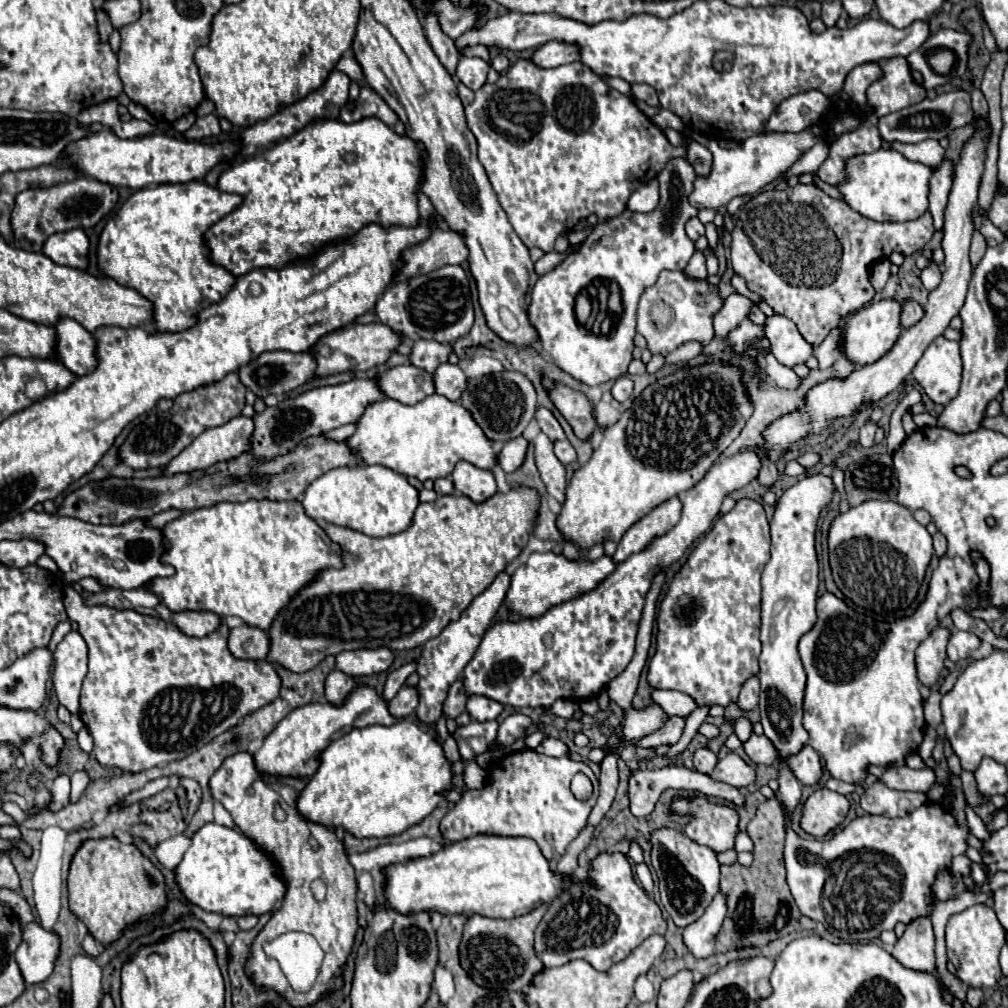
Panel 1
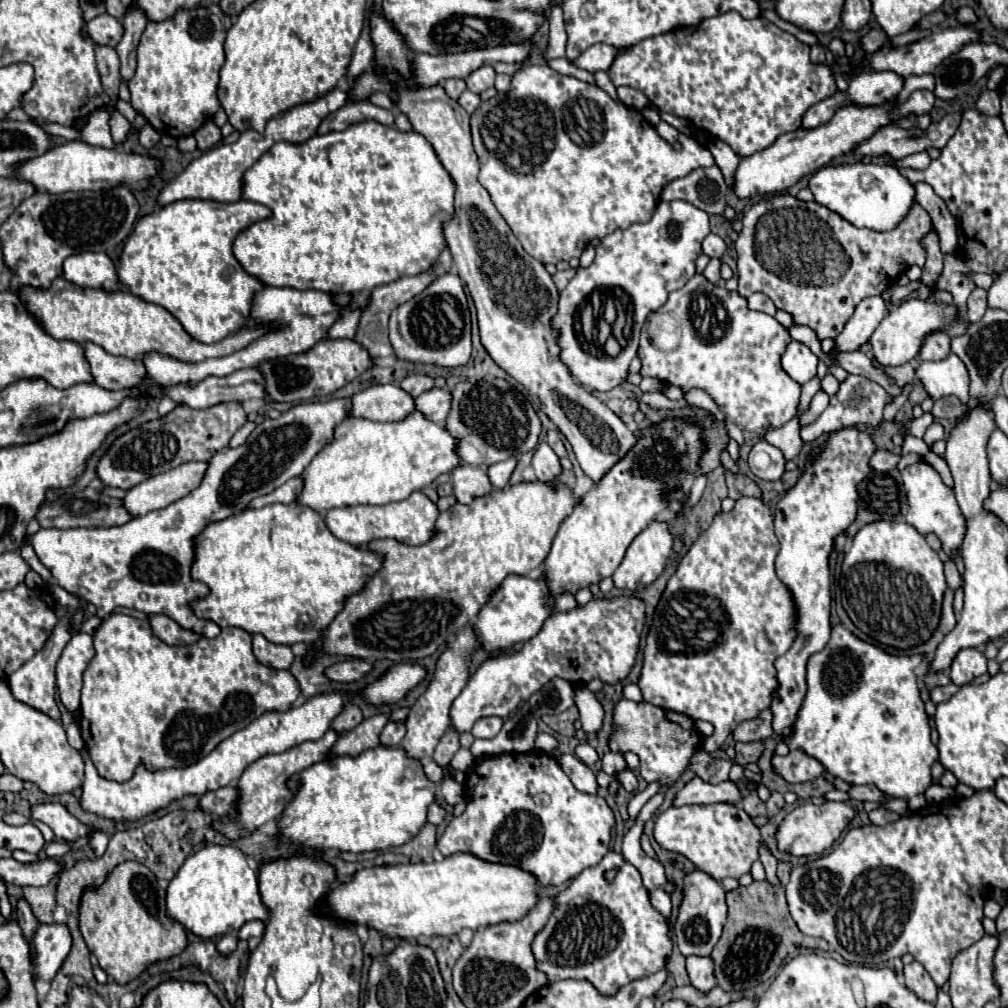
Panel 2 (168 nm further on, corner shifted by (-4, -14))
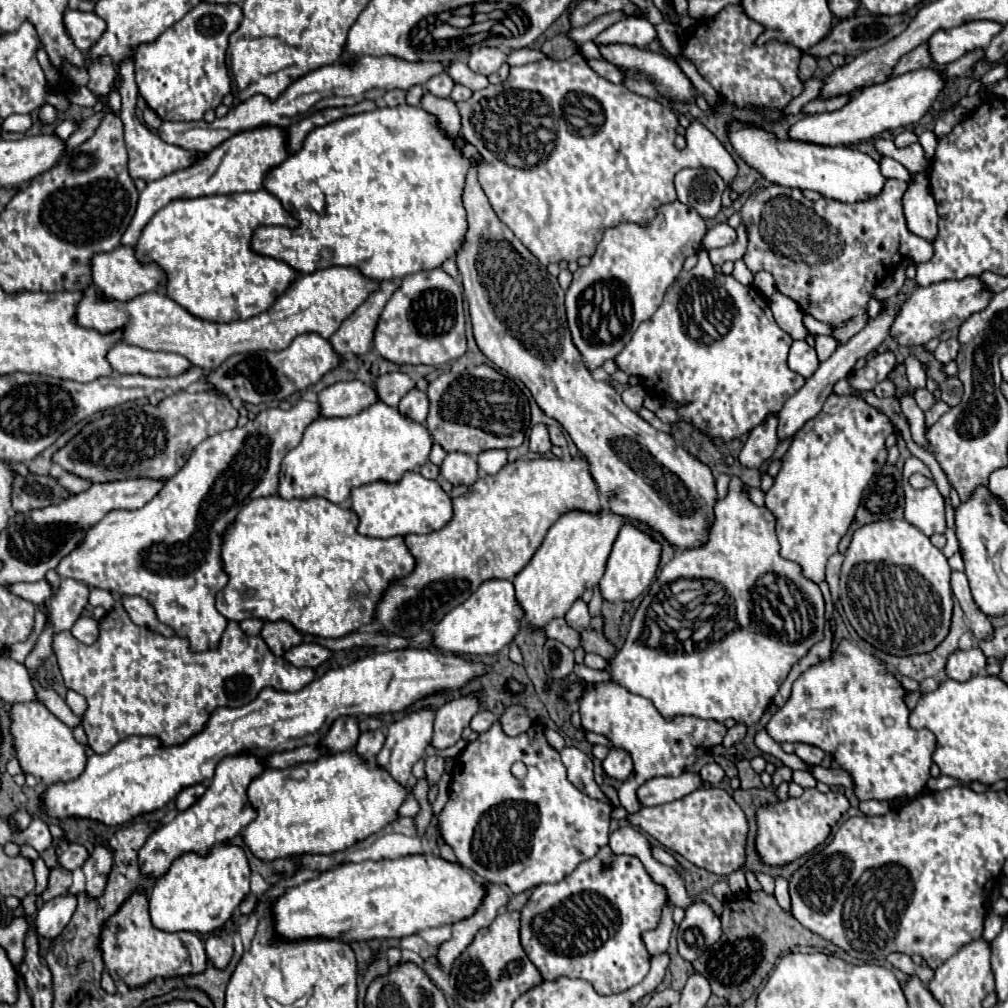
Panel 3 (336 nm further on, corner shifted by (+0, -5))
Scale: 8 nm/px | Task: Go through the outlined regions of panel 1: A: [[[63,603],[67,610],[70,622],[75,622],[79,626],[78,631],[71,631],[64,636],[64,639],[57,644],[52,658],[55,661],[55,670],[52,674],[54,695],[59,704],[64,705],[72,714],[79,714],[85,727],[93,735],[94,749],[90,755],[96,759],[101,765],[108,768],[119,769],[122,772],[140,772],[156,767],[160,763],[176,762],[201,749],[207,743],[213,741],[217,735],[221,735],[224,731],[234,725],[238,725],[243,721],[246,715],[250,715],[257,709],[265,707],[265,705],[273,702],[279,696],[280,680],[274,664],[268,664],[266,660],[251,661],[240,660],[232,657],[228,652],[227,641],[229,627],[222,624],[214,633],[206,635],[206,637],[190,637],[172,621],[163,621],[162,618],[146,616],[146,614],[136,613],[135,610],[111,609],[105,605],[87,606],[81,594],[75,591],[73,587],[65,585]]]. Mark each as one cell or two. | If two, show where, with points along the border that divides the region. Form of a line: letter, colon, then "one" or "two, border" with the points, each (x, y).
A: two, border (78, 631), (87, 647), (87, 671), (82, 678), (79, 691), (78, 712)

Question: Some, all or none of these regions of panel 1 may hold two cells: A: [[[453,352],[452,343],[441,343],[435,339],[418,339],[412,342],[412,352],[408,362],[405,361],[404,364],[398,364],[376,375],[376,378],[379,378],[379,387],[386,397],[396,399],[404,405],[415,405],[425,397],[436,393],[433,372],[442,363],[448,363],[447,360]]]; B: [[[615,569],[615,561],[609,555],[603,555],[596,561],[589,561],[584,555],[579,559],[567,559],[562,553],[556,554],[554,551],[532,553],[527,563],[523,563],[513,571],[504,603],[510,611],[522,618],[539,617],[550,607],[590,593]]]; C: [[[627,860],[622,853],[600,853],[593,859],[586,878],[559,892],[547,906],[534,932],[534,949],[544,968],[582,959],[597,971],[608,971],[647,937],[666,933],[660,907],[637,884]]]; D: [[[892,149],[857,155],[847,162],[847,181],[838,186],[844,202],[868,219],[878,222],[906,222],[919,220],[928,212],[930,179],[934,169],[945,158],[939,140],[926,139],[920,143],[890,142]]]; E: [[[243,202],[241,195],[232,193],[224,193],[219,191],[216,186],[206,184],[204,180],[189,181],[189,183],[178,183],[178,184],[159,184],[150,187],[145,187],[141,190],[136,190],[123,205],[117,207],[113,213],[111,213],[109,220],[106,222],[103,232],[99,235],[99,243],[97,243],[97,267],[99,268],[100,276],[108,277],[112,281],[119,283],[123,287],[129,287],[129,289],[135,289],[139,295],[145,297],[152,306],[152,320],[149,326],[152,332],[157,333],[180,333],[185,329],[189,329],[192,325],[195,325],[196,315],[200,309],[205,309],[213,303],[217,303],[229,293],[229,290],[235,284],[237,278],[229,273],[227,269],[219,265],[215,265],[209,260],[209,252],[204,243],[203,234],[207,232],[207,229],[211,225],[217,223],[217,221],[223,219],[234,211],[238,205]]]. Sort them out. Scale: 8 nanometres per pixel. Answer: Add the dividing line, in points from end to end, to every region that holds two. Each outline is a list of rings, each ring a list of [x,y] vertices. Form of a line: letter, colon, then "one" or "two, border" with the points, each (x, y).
A: two, border (408, 361), (420, 368), (432, 374)
B: one
C: one
D: two, border (892, 149), (900, 152), (910, 160), (922, 162), (933, 169)
E: one

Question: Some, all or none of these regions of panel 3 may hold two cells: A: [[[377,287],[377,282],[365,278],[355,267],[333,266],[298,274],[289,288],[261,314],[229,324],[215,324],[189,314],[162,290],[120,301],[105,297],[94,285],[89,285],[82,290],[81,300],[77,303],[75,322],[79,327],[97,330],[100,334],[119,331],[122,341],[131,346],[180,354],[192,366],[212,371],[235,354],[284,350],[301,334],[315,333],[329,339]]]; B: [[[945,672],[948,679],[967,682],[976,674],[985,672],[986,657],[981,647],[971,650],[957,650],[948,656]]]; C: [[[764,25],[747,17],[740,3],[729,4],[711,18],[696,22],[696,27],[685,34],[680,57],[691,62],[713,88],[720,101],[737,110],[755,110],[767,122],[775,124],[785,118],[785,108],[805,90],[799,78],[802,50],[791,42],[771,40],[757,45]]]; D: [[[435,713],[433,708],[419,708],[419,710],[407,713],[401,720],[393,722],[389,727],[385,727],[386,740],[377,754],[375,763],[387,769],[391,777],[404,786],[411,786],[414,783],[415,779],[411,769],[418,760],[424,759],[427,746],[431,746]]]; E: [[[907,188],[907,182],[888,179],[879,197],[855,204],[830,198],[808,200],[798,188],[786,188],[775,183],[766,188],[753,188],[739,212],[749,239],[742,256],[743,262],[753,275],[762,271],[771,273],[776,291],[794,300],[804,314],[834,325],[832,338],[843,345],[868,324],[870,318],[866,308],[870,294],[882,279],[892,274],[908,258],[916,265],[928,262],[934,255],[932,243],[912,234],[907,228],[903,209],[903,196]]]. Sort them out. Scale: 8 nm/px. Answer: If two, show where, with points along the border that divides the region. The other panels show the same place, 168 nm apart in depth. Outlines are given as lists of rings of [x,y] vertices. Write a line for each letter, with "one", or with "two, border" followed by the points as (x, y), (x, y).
A: one
B: one
C: one
D: one
E: one

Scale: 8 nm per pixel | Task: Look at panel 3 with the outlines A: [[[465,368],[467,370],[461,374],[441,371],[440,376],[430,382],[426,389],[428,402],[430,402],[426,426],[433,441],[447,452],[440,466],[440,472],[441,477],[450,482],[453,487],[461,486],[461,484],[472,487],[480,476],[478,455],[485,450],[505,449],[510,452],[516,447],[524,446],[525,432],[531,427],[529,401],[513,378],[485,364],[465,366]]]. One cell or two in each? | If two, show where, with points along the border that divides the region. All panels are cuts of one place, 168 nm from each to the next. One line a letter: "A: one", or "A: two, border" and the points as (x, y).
A: two, border (447, 453), (449, 451), (463, 451), (472, 454), (476, 458)

